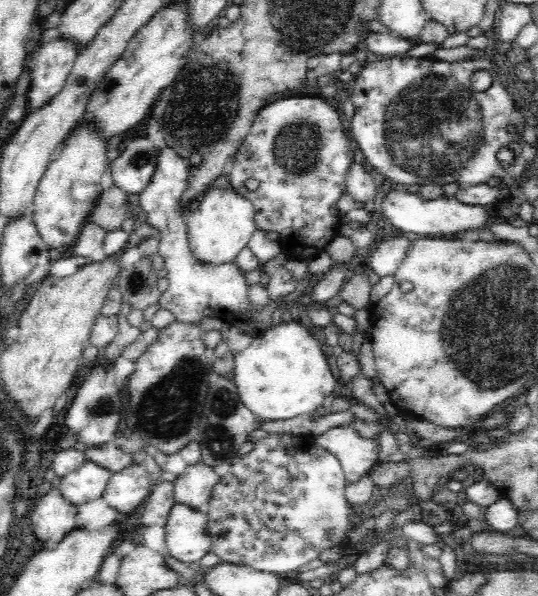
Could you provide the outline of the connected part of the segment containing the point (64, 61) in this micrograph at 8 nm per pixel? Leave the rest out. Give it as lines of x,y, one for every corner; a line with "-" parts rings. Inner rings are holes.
58,33
50,34
40,44
37,62
33,64
30,72
28,110
36,110
62,90
76,63
79,51
80,48
73,42
66,41

